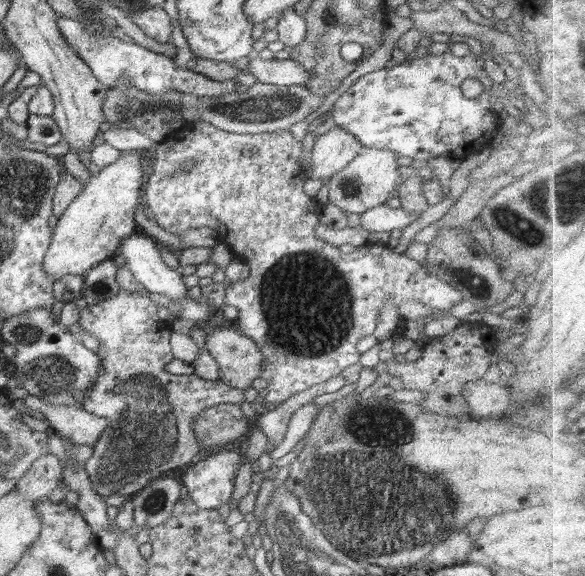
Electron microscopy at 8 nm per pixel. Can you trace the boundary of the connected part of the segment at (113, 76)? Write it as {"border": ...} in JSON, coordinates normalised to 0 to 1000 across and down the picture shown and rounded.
{"border":[[[101,28],[97,49],[128,94],[152,115],[162,139],[169,139],[183,155],[197,153],[207,139],[224,139],[232,155],[248,158],[255,165],[268,165],[268,168],[282,165],[285,158],[309,158],[333,168],[378,168],[378,165],[402,161],[410,149],[402,139],[371,142],[320,120],[301,116],[296,101],[253,89],[232,78],[231,73],[210,75],[197,64],[173,64],[169,56],[152,50],[142,38],[132,38],[128,33]]]}

